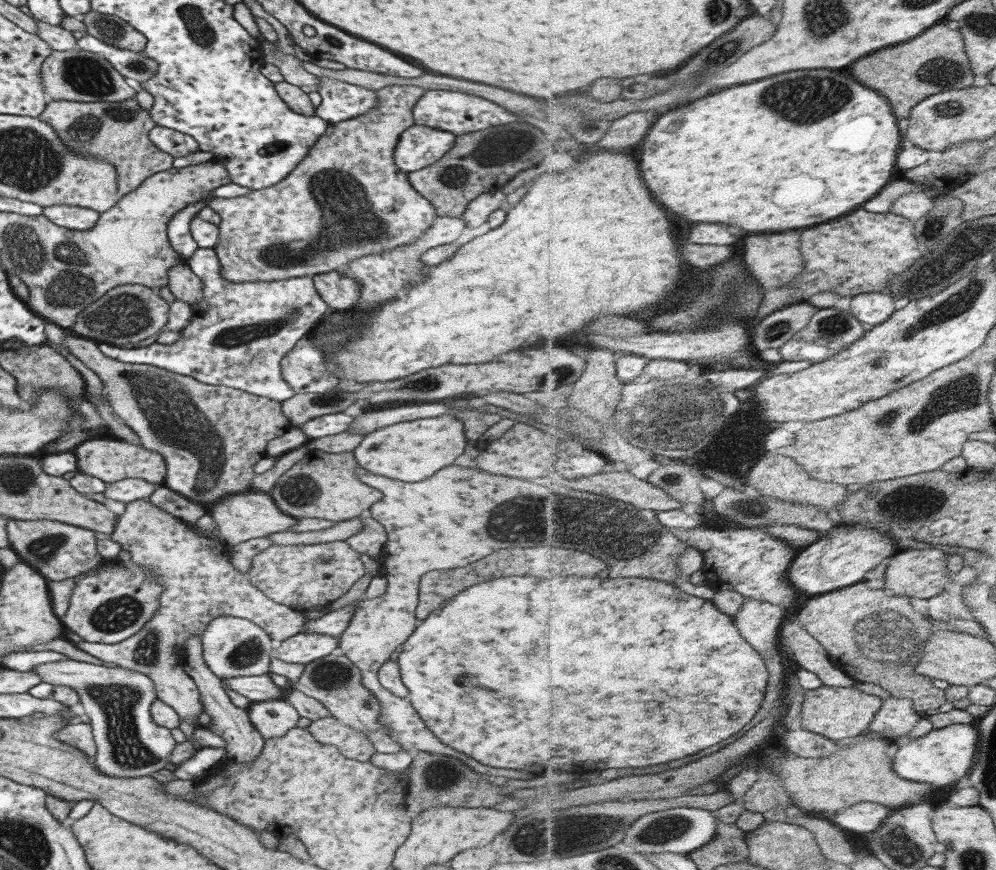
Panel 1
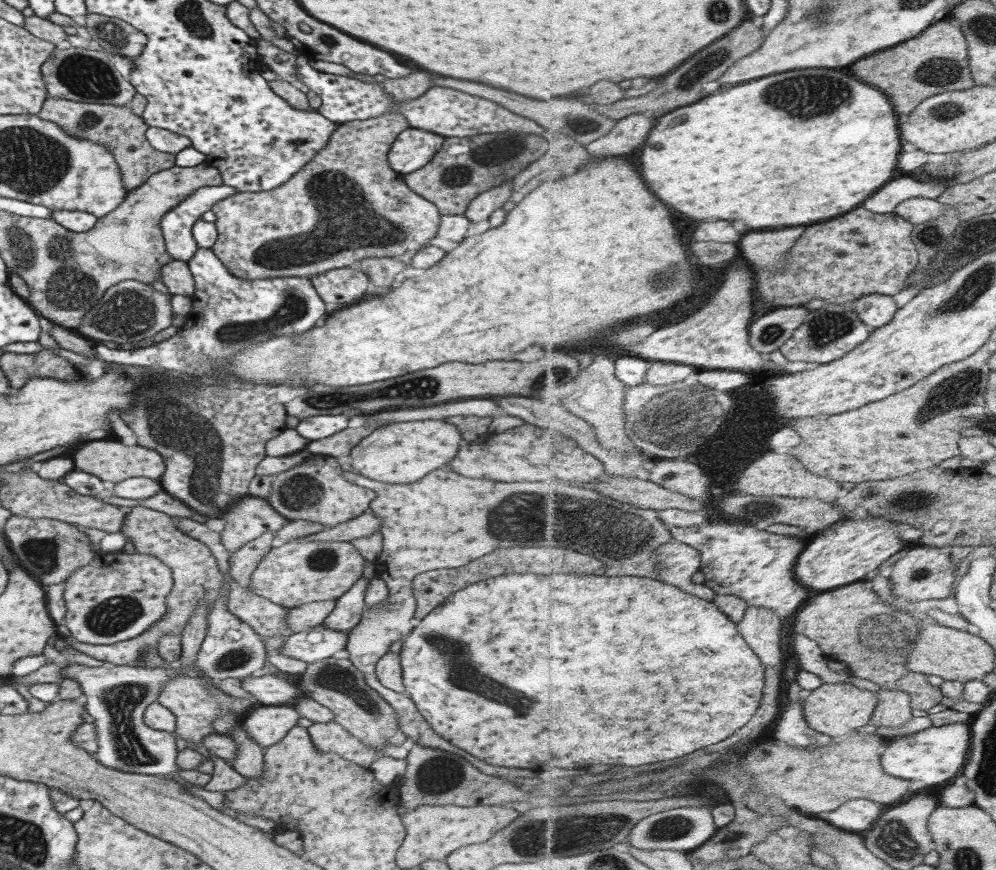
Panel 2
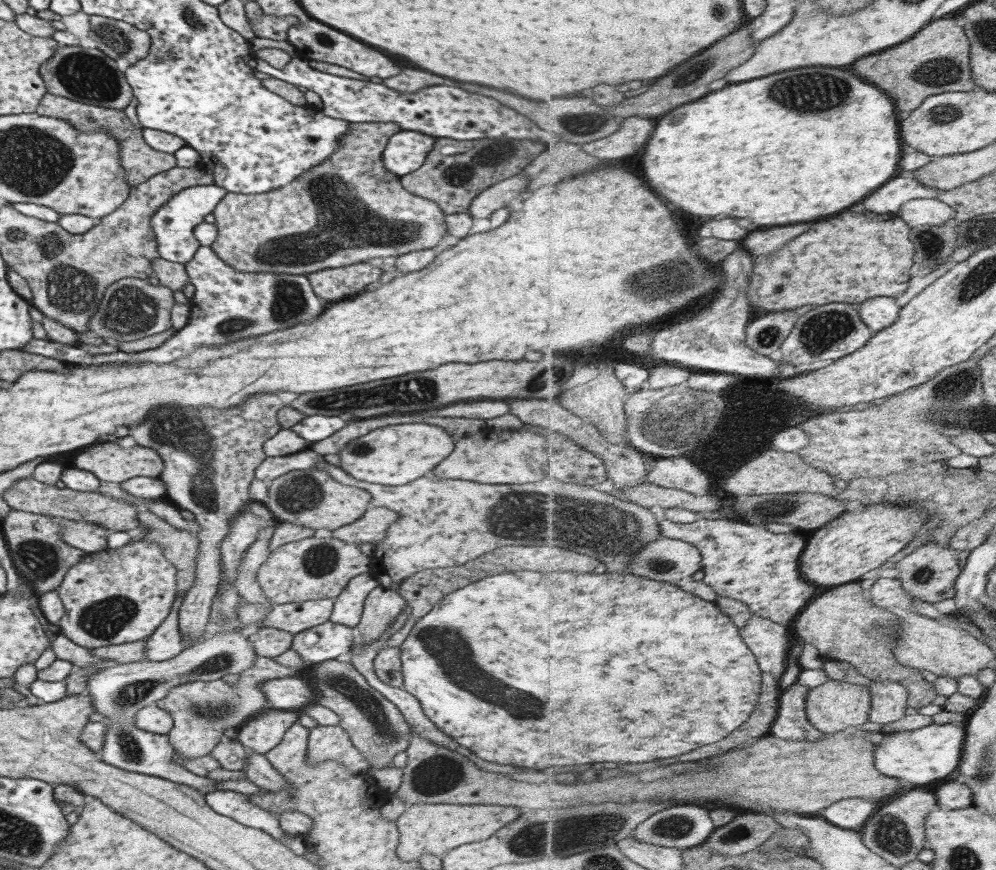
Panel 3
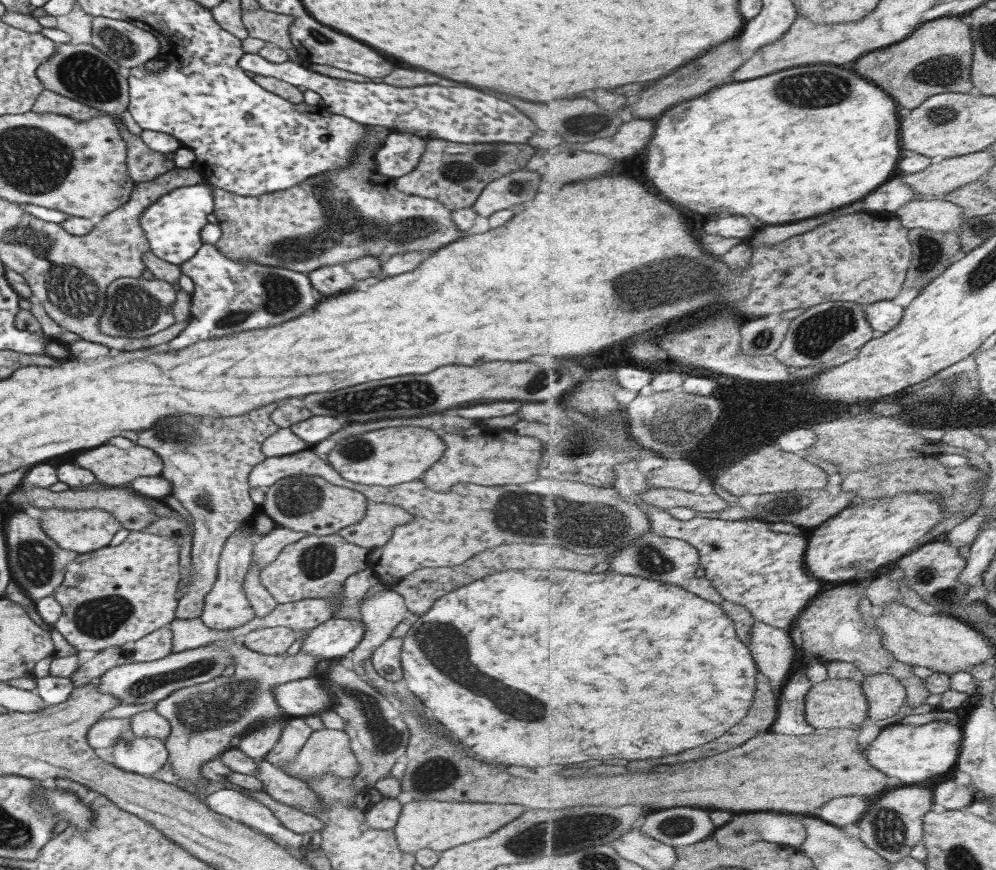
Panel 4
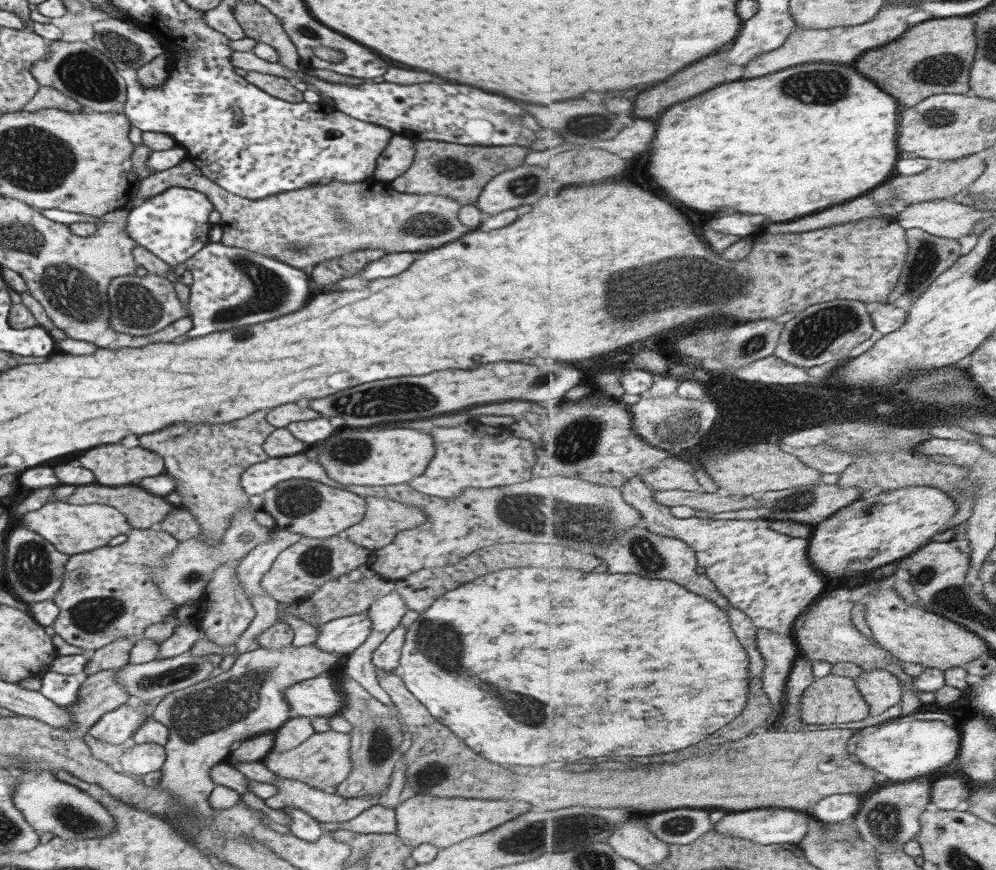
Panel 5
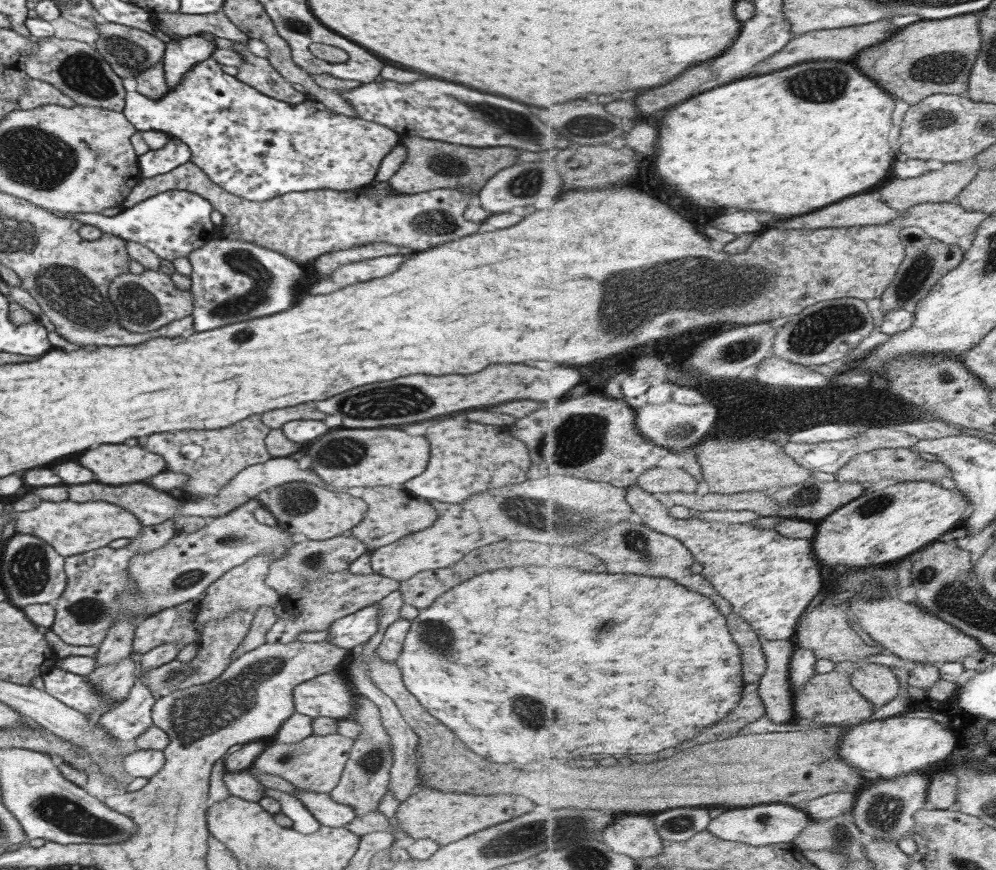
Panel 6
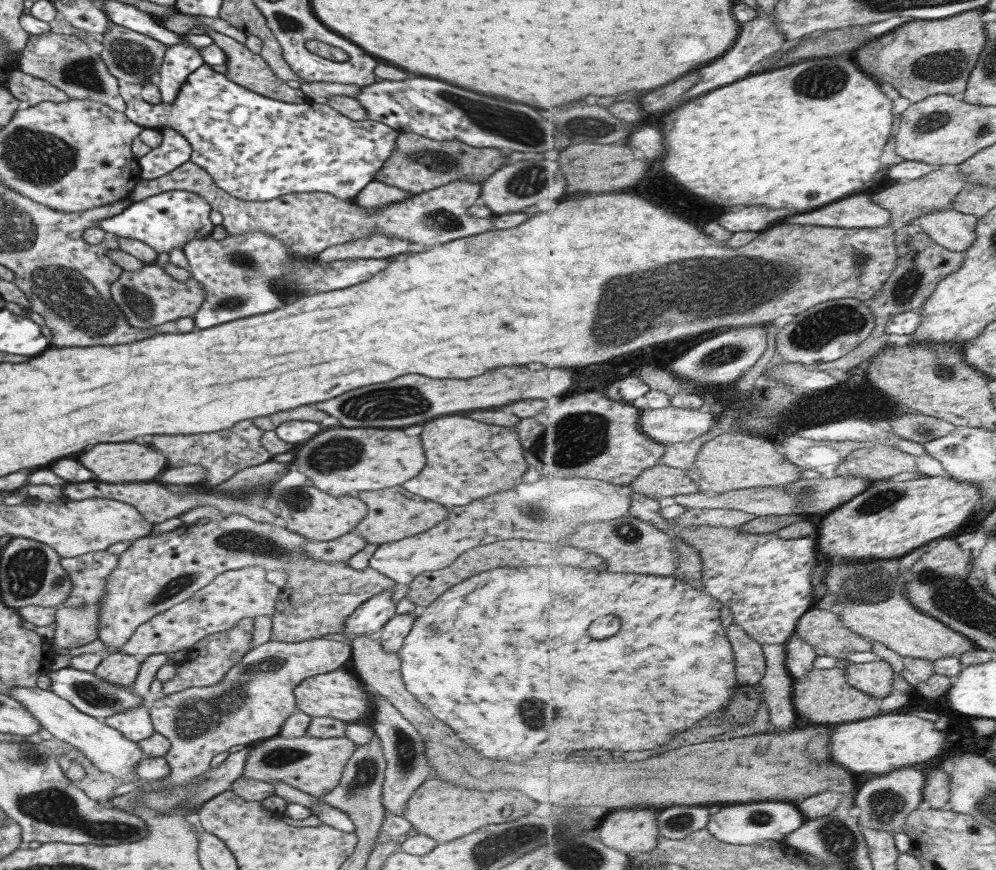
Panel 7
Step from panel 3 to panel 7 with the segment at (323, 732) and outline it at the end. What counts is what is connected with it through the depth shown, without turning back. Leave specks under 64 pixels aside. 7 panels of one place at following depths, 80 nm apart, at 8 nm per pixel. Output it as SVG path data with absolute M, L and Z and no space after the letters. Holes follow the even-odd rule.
M277 734L252 744L241 775L263 782L283 781L305 794L319 798L338 784L341 771L355 748L356 744L345 736L315 738L305 734L299 738L285 738Z

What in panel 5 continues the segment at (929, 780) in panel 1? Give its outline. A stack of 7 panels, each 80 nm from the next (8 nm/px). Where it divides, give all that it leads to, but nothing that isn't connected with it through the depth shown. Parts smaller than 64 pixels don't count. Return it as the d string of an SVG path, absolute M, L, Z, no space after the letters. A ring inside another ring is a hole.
M893 719L876 725L873 733L855 744L853 754L868 767L893 780L915 780L941 770L959 757L963 734L941 720Z

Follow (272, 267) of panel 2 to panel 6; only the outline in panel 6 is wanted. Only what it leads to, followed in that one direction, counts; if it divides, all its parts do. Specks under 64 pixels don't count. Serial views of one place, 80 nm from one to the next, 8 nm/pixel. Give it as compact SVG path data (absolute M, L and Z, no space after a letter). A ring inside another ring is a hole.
M190 161L173 168L170 172L165 172L165 174L159 174L153 178L142 178L129 191L122 204L124 209L131 208L135 204L155 196L155 194L173 189L193 192L193 194L198 194L207 200L212 210L219 212L222 216L222 222L218 227L222 238L252 242L257 246L275 250L301 267L303 264L312 263L318 256L326 252L345 250L351 246L361 246L369 242L386 242L397 247L407 246L412 252L427 250L476 233L480 226L479 222L469 222L463 218L465 208L474 202L475 192L465 192L458 188L441 188L417 194L398 193L397 196L387 196L385 193L385 198L369 198L370 188L369 185L365 185L348 191L319 189L289 192L277 196L277 198L269 198L267 201L253 202L233 196L233 194L219 188Z

